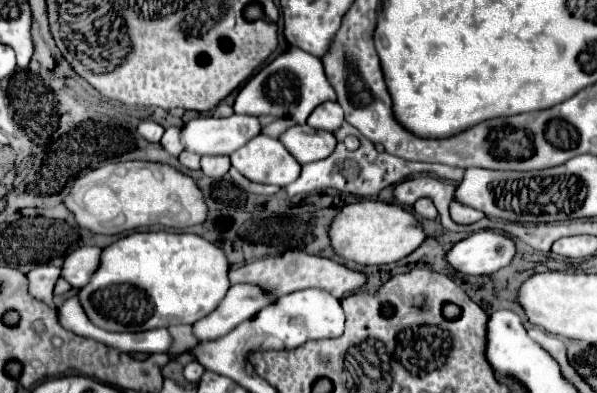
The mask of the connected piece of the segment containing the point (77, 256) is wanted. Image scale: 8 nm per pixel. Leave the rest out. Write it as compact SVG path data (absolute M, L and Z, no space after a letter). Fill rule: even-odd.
M79 246L67 254L61 266L61 278L65 278L75 290L83 288L89 282L89 276L97 270L101 248L97 246Z

